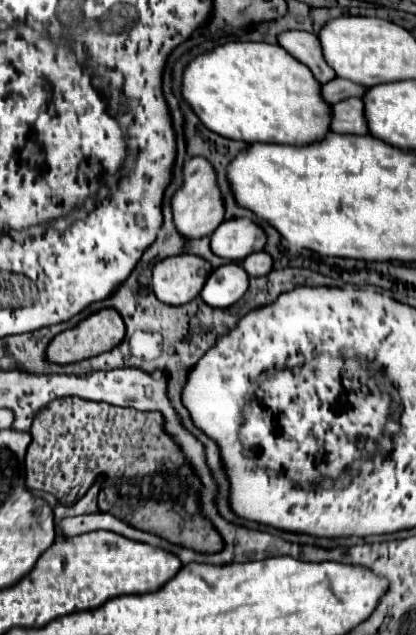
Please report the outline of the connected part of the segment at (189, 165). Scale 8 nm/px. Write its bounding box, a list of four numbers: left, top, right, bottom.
[173,158,225,238]

